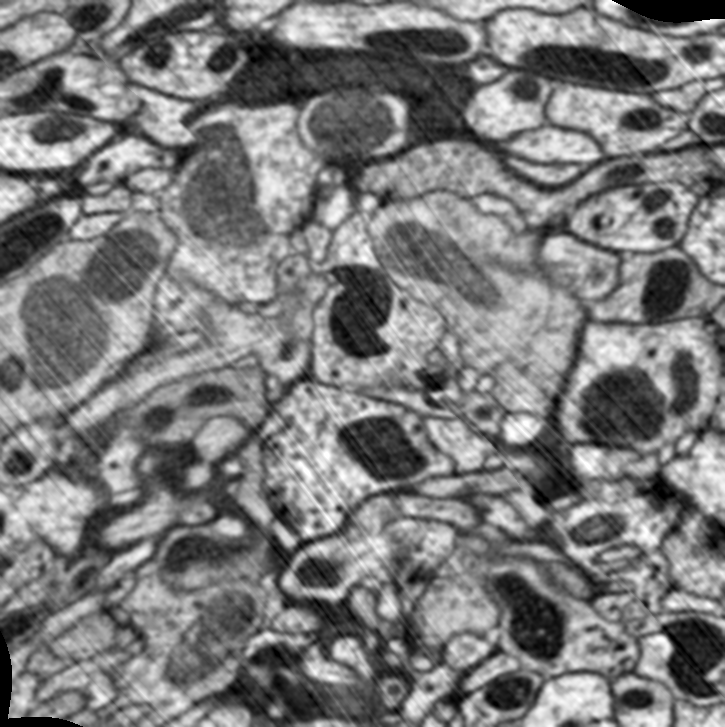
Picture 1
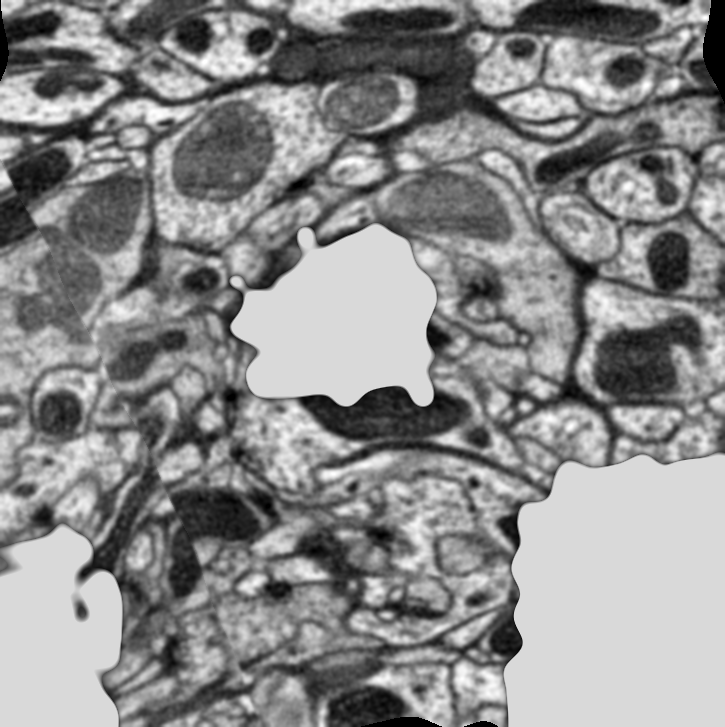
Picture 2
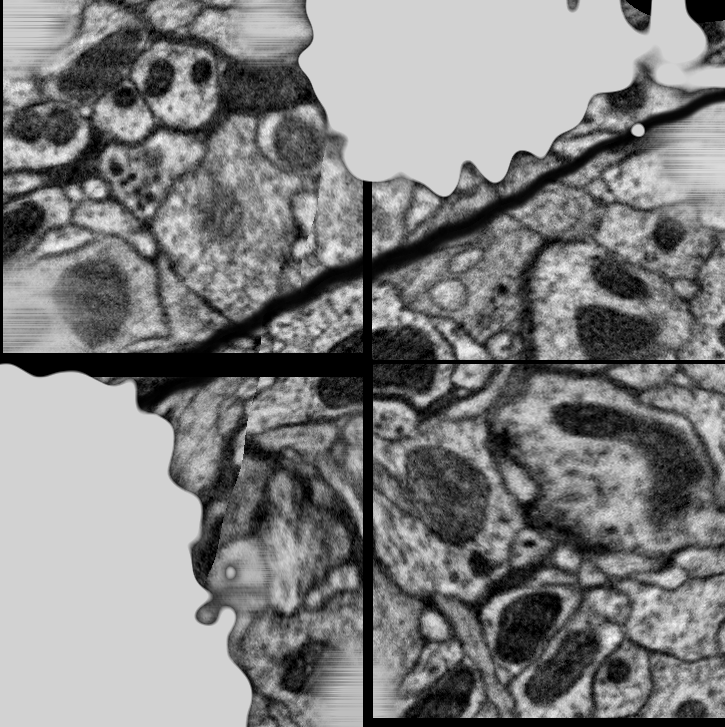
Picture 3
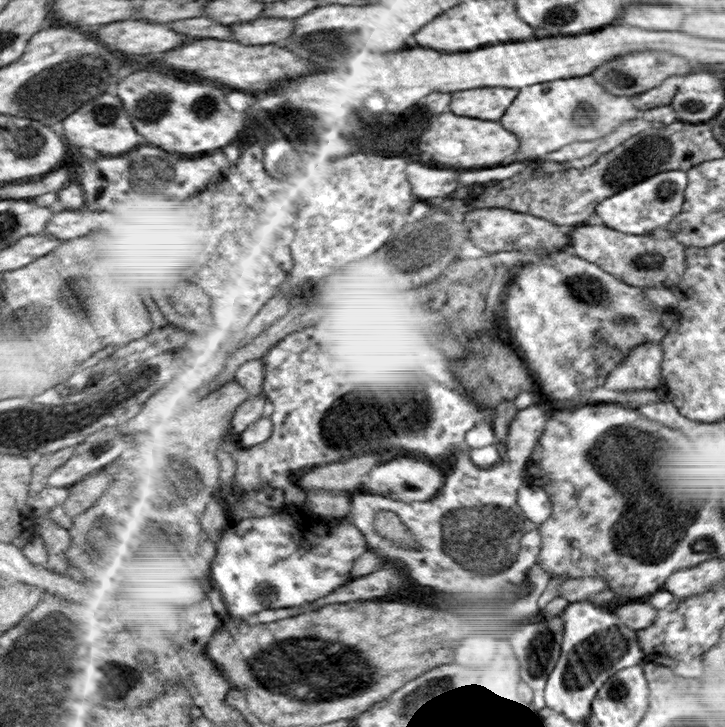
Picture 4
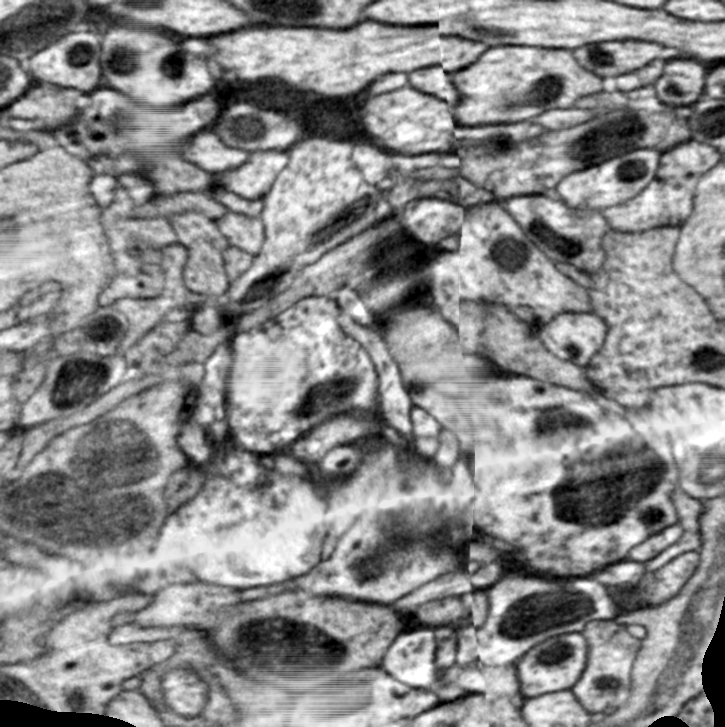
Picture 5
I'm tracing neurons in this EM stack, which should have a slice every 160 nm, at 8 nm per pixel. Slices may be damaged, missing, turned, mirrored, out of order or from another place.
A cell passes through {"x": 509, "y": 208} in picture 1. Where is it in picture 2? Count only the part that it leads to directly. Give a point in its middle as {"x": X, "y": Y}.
{"x": 493, "y": 161}

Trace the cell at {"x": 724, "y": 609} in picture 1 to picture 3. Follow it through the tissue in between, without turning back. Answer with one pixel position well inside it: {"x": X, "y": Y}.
{"x": 634, "y": 477}

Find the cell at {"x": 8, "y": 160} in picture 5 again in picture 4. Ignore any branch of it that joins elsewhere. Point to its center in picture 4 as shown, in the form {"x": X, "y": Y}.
{"x": 73, "y": 224}

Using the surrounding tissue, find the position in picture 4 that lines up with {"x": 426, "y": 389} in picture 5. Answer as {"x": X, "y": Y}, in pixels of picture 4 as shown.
{"x": 483, "y": 412}

